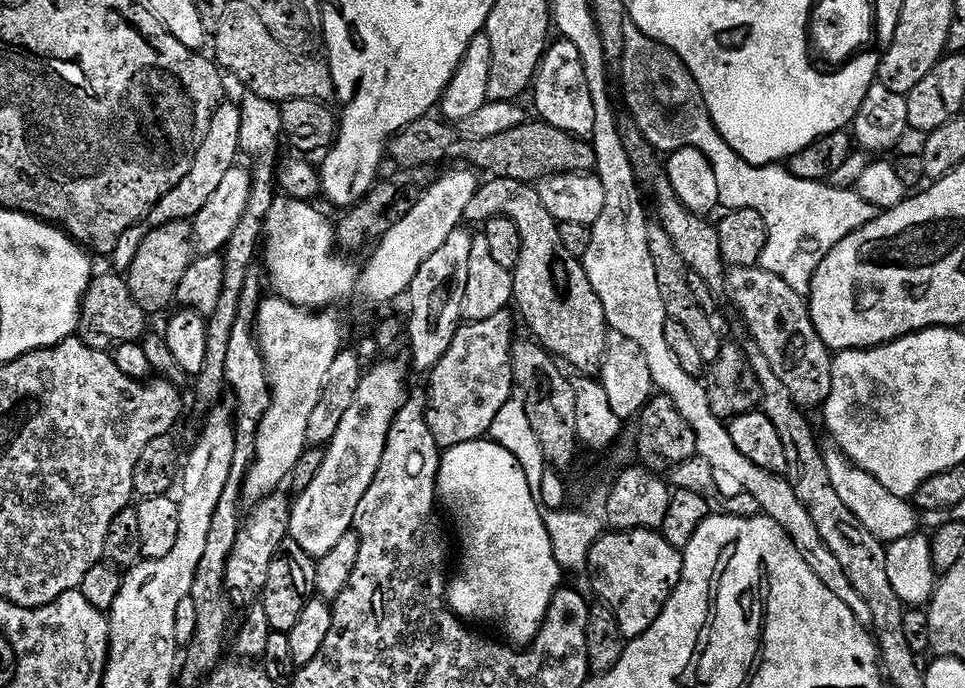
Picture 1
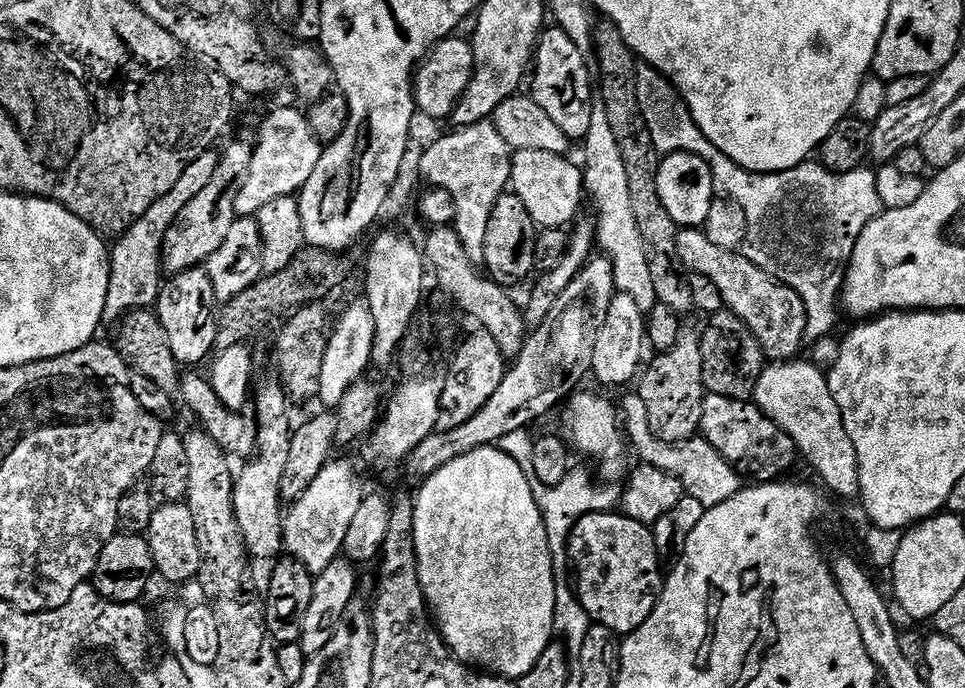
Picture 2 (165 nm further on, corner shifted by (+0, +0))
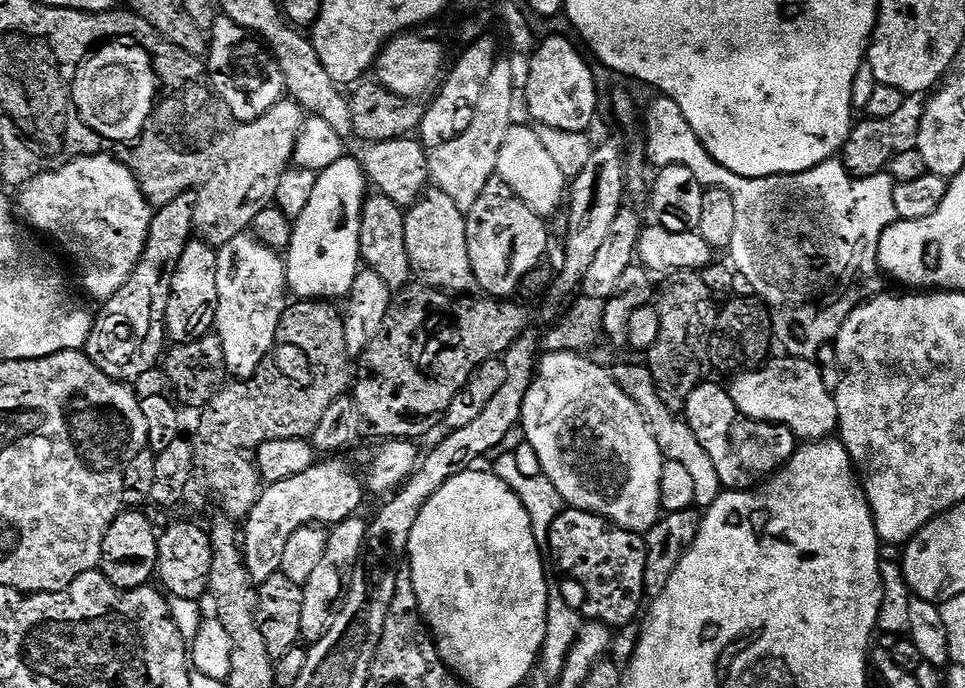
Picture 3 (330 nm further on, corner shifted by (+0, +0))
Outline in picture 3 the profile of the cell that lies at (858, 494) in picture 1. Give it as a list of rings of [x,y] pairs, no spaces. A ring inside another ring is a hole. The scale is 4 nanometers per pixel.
[[[783,358],[784,360],[769,359],[767,362],[751,369],[744,370],[730,384],[732,401],[742,415],[751,420],[765,420],[767,424],[784,424],[801,441],[829,439],[838,428],[838,410],[836,397],[831,387],[824,385],[824,376],[815,368],[812,360],[799,358]]]

